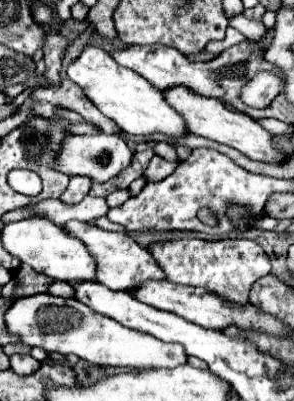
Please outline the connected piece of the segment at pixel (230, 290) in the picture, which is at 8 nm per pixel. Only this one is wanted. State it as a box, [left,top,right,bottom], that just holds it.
[151,238,271,304]

